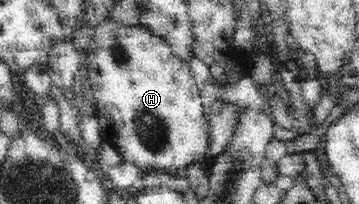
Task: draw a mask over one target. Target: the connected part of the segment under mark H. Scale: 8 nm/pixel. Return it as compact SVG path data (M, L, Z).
M107 16L105 20L97 22L93 26L92 46L88 54L89 79L92 86L94 98L97 99L95 116L101 124L101 133L105 137L105 143L115 147L123 161L131 162L141 172L155 173L155 170L161 170L161 173L173 173L173 170L186 170L192 163L201 163L205 161L208 155L208 130L209 126L206 118L204 118L203 104L198 81L191 75L190 68L187 63L177 57L173 52L170 44L166 43L163 37L157 36L147 26L141 24L123 24Z

